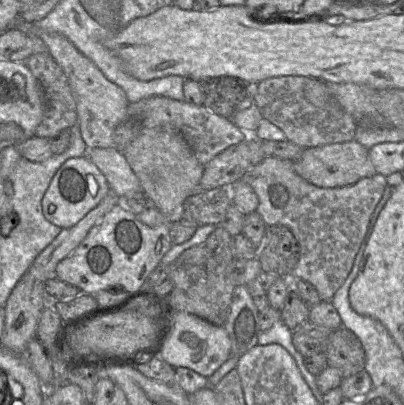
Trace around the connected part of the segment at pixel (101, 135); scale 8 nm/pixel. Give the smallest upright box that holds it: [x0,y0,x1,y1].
[17,18,130,148]

